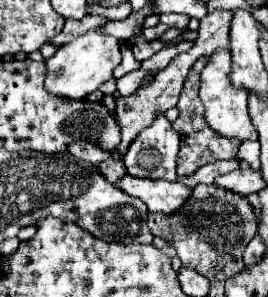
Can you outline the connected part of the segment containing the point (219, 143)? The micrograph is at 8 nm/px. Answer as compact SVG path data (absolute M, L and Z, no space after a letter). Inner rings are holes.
M199 57L193 63L193 69L189 71L189 77L185 79L185 85L183 85L179 103L177 103L179 117L173 121L173 129L181 137L181 151L179 151L179 159L177 159L177 173L179 173L179 177L193 175L199 167L203 167L207 163L213 163L213 161L219 161L219 159L233 159L237 155L237 151L239 151L239 145L241 145L239 141L221 137L219 133L213 133L213 129L209 129L205 125L203 105L199 101L199 75L201 75L201 69L207 63L209 63L209 57Z

